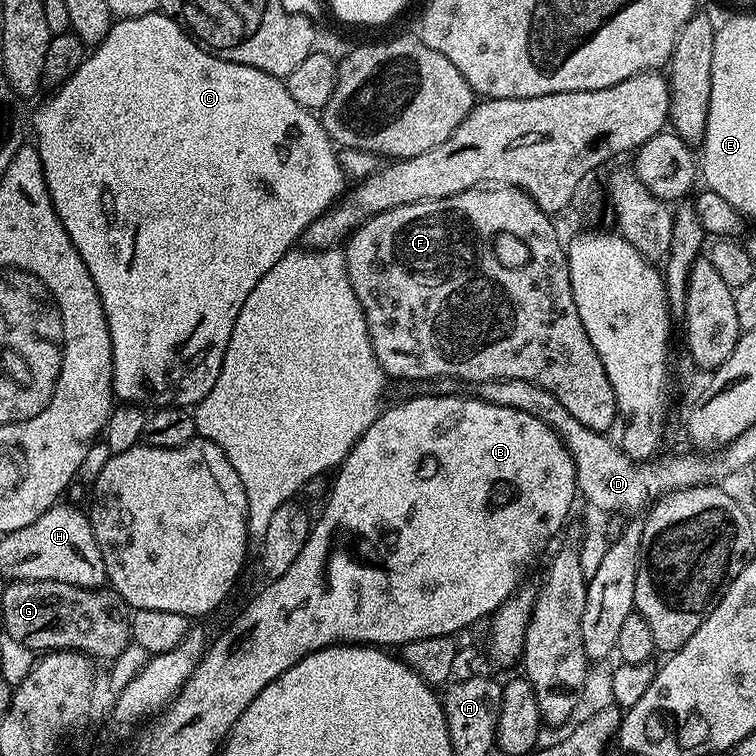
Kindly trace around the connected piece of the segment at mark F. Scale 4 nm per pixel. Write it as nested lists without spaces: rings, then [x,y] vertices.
[[[481,186],[466,190],[462,194],[454,194],[450,198],[423,200],[391,208],[364,221],[348,237],[343,254],[350,286],[364,311],[372,349],[385,377],[397,376],[400,380],[425,382],[441,378],[451,378],[457,382],[522,378],[526,382],[541,384],[543,388],[550,390],[550,394],[554,394],[554,398],[558,398],[558,402],[562,402],[562,406],[566,406],[566,410],[570,410],[570,414],[574,414],[574,418],[578,418],[582,426],[608,430],[612,423],[617,423],[614,390],[610,386],[610,378],[606,378],[606,366],[602,366],[602,358],[598,358],[598,350],[594,350],[594,342],[586,338],[582,318],[578,318],[578,306],[574,306],[574,294],[570,286],[568,254],[562,240],[560,244],[560,236],[556,233],[552,220],[553,217],[543,212],[521,188]]]

